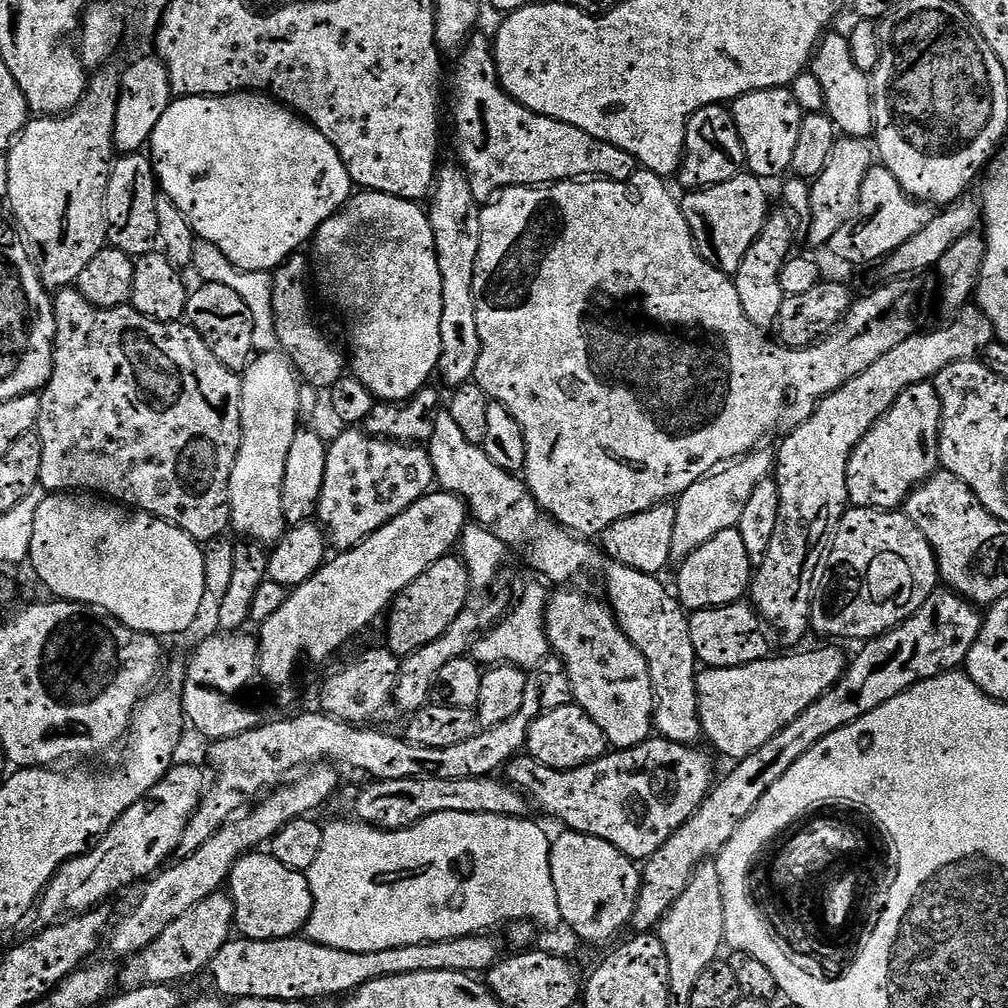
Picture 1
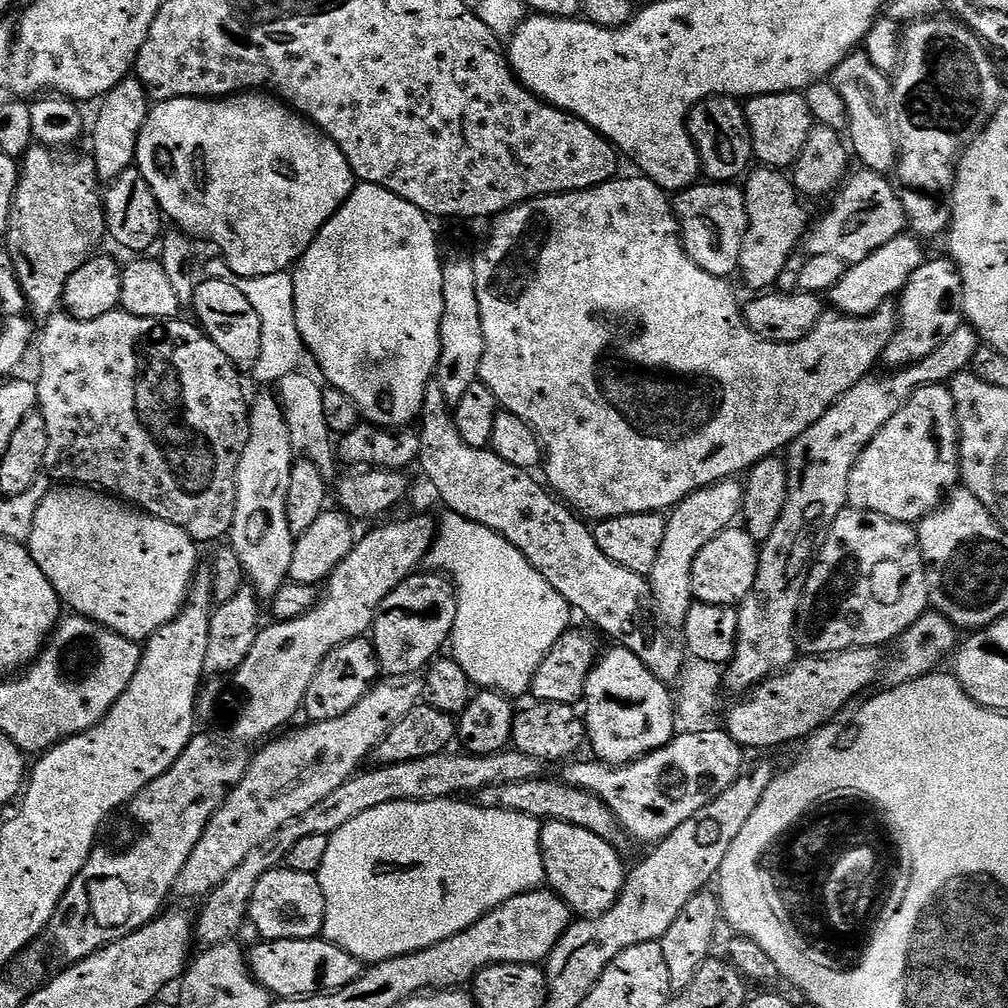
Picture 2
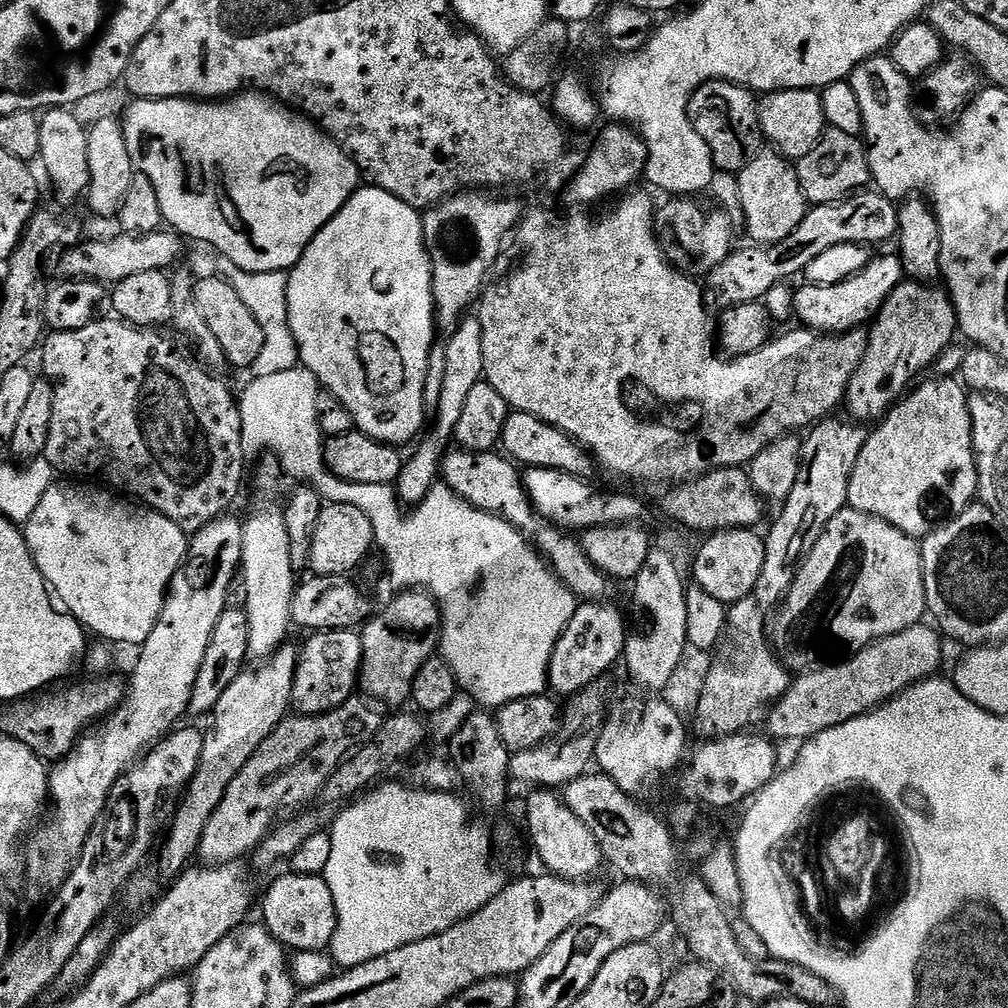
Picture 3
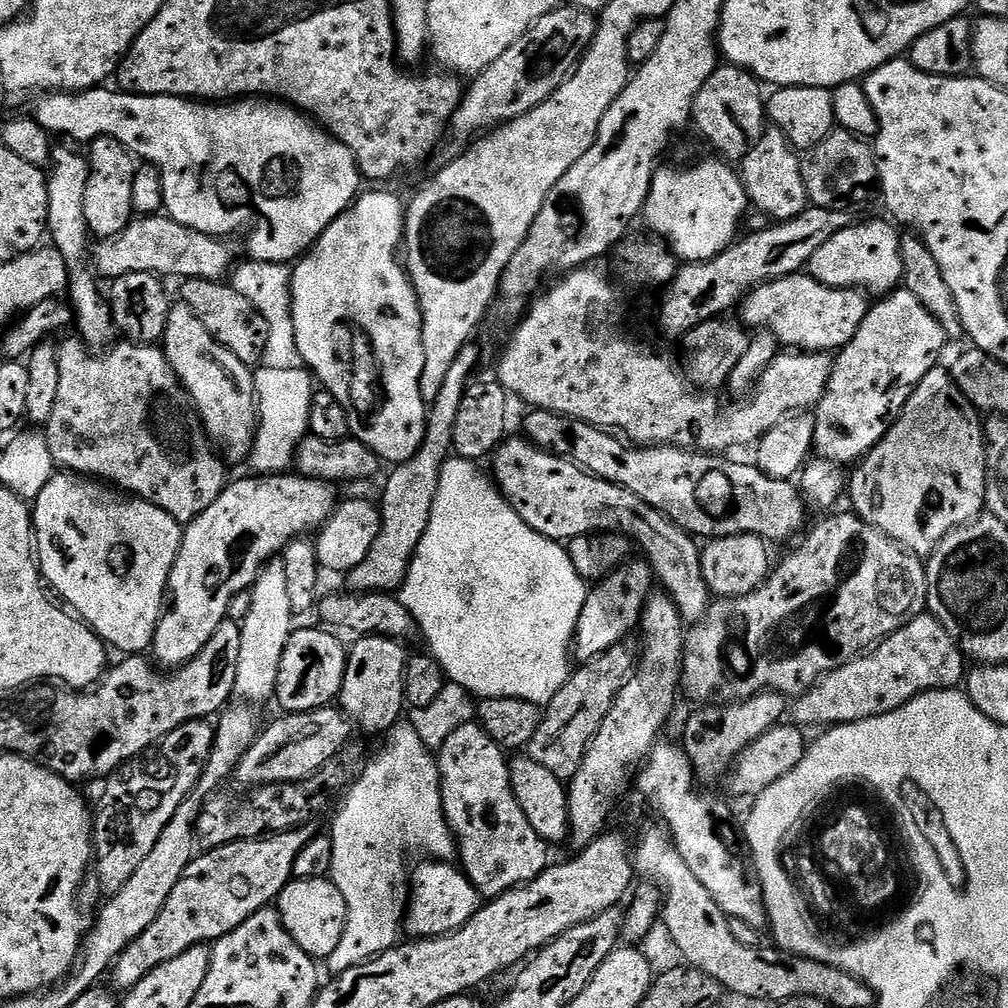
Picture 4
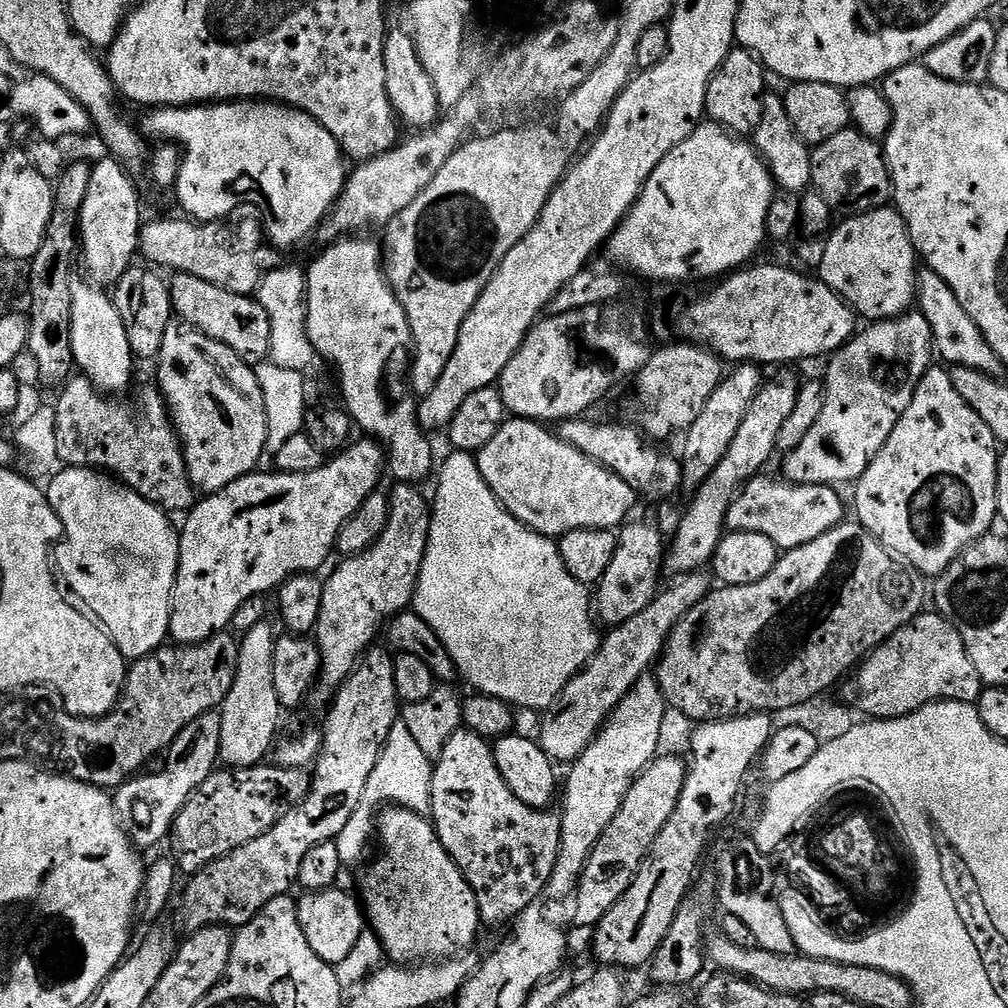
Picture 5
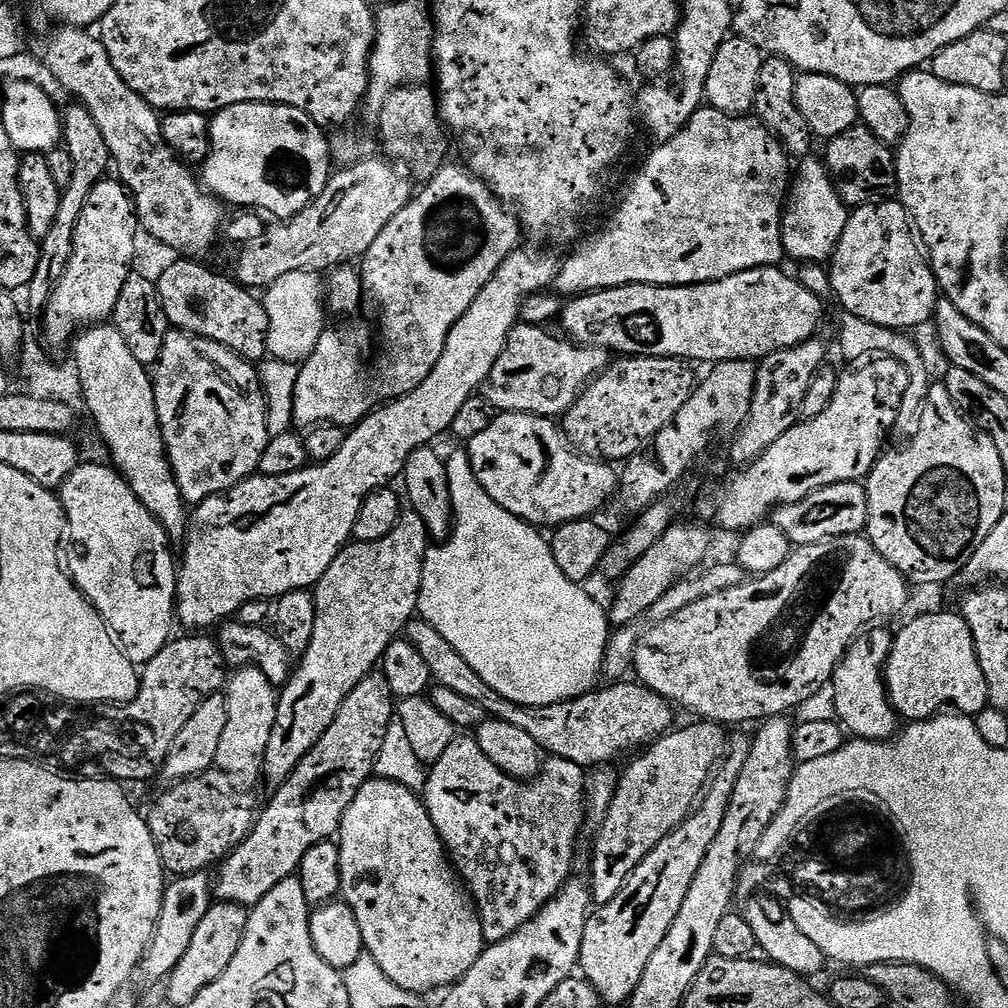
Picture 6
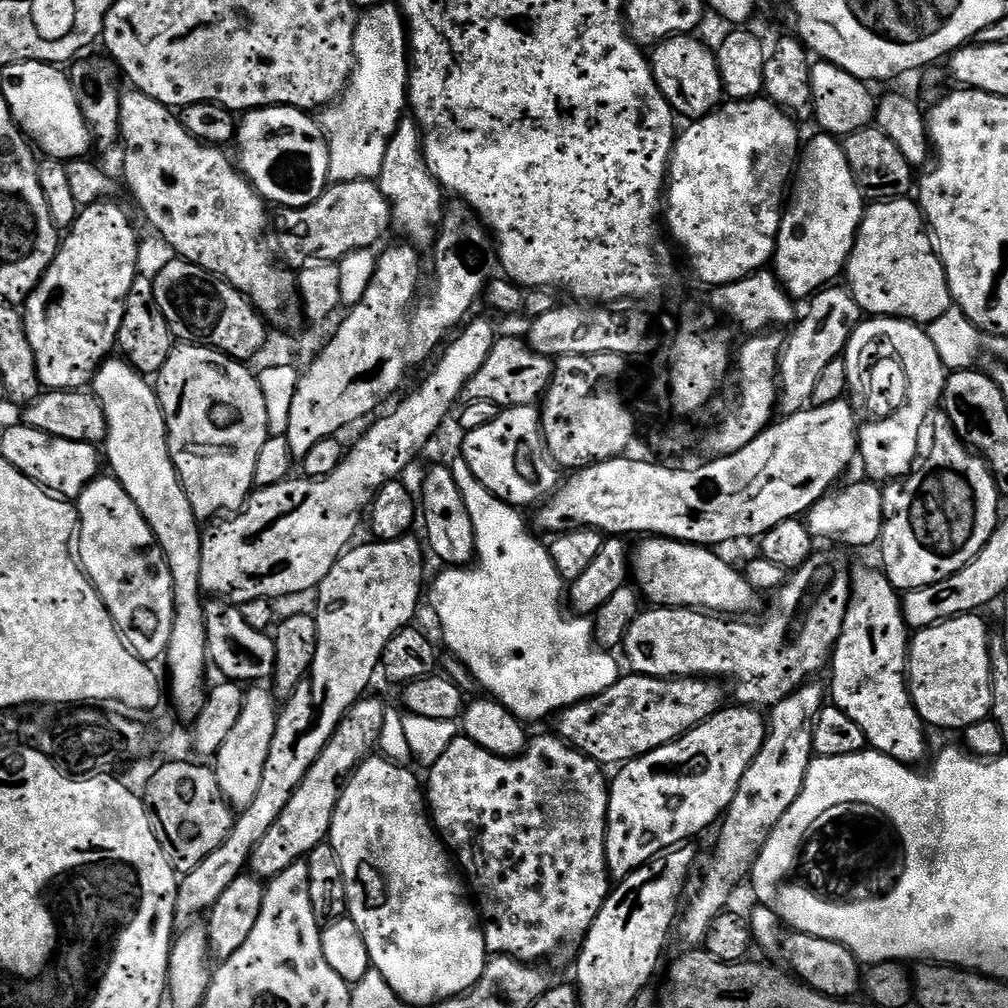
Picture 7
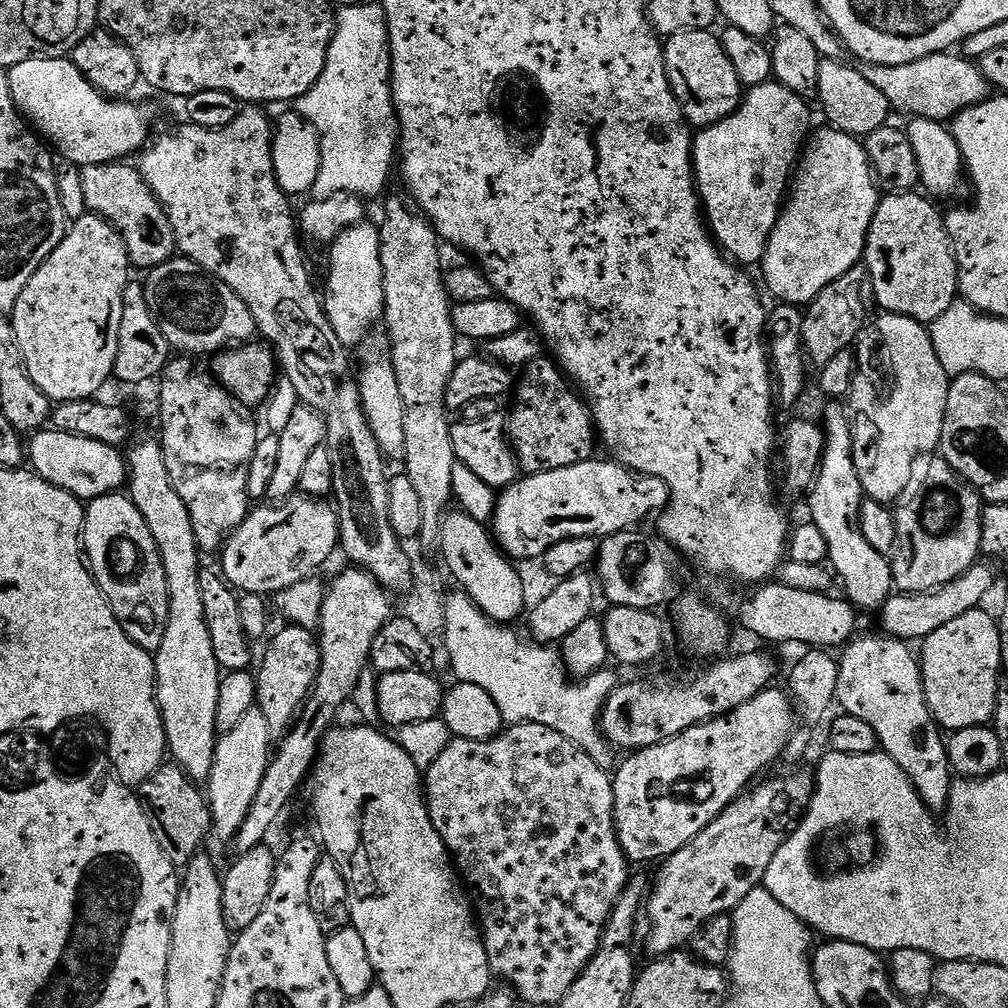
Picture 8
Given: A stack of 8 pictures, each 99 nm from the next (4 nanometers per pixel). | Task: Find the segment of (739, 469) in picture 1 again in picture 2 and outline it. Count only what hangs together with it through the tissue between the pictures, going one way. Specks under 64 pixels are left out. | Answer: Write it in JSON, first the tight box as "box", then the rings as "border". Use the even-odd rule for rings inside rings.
{"box":[646,478,744,618],"border":[[[729,478],[691,492],[683,502],[667,513],[662,538],[662,550],[654,562],[654,570],[646,577],[652,592],[651,603],[664,616],[682,618],[693,606],[692,571],[698,550],[706,546],[718,533],[737,523],[744,507],[744,486],[739,479]]]}

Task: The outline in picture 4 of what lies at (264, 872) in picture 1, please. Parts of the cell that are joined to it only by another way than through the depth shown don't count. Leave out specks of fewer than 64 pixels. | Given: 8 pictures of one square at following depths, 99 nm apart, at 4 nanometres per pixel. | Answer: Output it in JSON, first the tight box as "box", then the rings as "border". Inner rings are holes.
{"box":[274,878,346,961],"border":[[[293,878],[276,897],[274,907],[279,912],[290,938],[294,938],[294,942],[298,942],[298,946],[302,946],[302,950],[306,950],[306,954],[317,961],[327,961],[328,956],[334,954],[338,942],[342,942],[342,934],[346,930],[346,898],[342,898],[342,890],[338,890],[338,886],[333,884],[331,879],[297,880]]]}

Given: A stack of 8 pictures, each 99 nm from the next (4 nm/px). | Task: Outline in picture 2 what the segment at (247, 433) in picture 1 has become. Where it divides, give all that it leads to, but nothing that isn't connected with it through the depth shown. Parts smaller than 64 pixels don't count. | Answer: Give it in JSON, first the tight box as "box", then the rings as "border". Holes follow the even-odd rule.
{"box":[230,395,296,598],"border":[[[275,395],[260,396],[257,400],[251,401],[248,425],[250,434],[246,450],[242,450],[242,462],[238,462],[236,471],[236,509],[230,533],[230,547],[234,550],[234,554],[238,554],[238,562],[242,562],[247,583],[254,589],[257,597],[271,598],[274,594],[278,594],[278,590],[284,584],[289,583],[290,558],[294,558],[296,542],[286,522],[286,493],[290,490],[294,451],[285,410]]]}

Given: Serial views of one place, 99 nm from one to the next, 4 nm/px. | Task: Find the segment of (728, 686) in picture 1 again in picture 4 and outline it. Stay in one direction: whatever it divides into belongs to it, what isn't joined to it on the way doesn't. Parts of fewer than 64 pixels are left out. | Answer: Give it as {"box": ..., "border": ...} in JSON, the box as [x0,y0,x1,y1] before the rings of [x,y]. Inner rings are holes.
{"box":[790,614,966,726],"border":[[[931,614],[916,616],[909,624],[902,626],[893,636],[881,640],[871,650],[859,655],[848,664],[843,664],[832,672],[822,676],[818,683],[808,692],[795,697],[790,712],[795,723],[800,726],[808,724],[824,724],[835,726],[838,724],[857,724],[859,720],[869,720],[882,714],[890,714],[906,702],[913,700],[924,692],[937,692],[940,688],[959,689],[966,680],[966,657],[961,652],[956,640]]]}

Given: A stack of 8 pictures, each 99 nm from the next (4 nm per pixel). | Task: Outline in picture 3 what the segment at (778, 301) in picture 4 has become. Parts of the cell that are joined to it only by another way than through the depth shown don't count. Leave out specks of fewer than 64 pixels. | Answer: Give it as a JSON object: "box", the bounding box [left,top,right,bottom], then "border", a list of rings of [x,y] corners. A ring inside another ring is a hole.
{"box":[793,255,905,334],"border":[[[875,255],[869,259],[868,265],[858,275],[846,278],[834,286],[823,288],[821,284],[801,283],[801,288],[799,286],[795,289],[793,298],[795,319],[800,320],[799,323],[805,328],[825,334],[863,329],[869,322],[875,321],[886,298],[890,298],[890,294],[897,286],[904,283],[905,279],[904,267],[899,255],[878,257]]]}

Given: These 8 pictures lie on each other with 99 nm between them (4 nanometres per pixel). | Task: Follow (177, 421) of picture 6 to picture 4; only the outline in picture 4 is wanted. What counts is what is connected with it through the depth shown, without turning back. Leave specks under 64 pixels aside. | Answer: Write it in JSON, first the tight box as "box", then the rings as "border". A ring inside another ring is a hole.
{"box":[162,302,257,461],"border":[[[183,302],[173,303],[168,309],[162,347],[174,374],[180,379],[181,386],[188,392],[188,397],[192,399],[192,406],[200,416],[200,423],[204,425],[208,439],[229,461],[230,459],[247,461],[252,454],[252,444],[255,442],[257,430],[256,388],[252,382],[246,383],[243,388],[232,376],[244,376],[247,372],[248,376],[249,365],[242,363],[233,352],[223,348],[210,334],[210,330],[206,330],[206,326],[198,322],[194,310],[187,308]]]}

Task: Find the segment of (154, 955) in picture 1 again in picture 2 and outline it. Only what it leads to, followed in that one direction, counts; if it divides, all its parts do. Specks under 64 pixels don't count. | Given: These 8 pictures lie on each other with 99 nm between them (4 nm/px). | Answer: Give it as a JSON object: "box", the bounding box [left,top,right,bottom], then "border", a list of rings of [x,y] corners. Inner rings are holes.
{"box":[194,750,541,945],"border":[[[515,750],[494,752],[490,756],[477,756],[475,754],[463,754],[455,756],[455,751],[440,752],[430,758],[418,758],[401,764],[386,764],[372,766],[369,772],[357,771],[338,790],[322,802],[317,802],[312,809],[306,810],[306,814],[298,814],[286,822],[276,833],[270,834],[266,842],[254,846],[246,858],[235,870],[230,870],[226,878],[215,888],[213,892],[203,897],[200,908],[200,917],[194,920],[194,936],[201,945],[226,944],[233,939],[232,936],[248,920],[248,903],[254,894],[254,886],[258,886],[258,878],[266,874],[271,868],[281,867],[287,861],[290,850],[294,850],[295,844],[300,839],[306,838],[306,834],[322,834],[333,836],[346,822],[358,818],[358,814],[366,814],[366,810],[374,810],[374,806],[382,806],[386,802],[395,800],[446,800],[460,798],[463,792],[479,793],[483,788],[509,784],[510,782],[526,782],[535,780],[541,775],[541,761],[530,758],[530,754],[522,754]]]}

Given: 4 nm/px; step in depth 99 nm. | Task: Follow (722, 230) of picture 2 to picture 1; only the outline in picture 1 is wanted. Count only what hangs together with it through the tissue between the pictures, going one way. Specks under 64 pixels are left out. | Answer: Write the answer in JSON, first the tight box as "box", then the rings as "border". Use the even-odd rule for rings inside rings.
{"box":[680,170,770,274],"border":[[[741,170],[736,173],[734,178],[730,178],[726,182],[709,188],[689,191],[688,197],[680,200],[680,209],[690,226],[692,241],[700,251],[700,256],[708,264],[714,265],[719,272],[734,274],[738,270],[738,266],[742,266],[742,258],[746,258],[746,250],[750,250],[750,246],[754,246],[762,226],[768,220],[770,207],[768,208],[768,192],[764,188],[767,188],[765,181],[760,177],[752,175],[747,170]]]}

